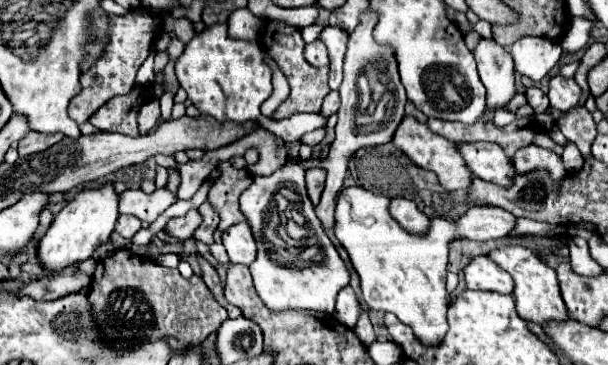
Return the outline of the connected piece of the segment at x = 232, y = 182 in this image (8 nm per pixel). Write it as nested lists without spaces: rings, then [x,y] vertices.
[[[221,162],[221,178],[209,190],[209,202],[219,212],[220,223],[218,229],[225,232],[229,226],[245,220],[239,210],[239,196],[243,190],[251,186],[253,176],[247,170],[237,170],[229,162]]]

